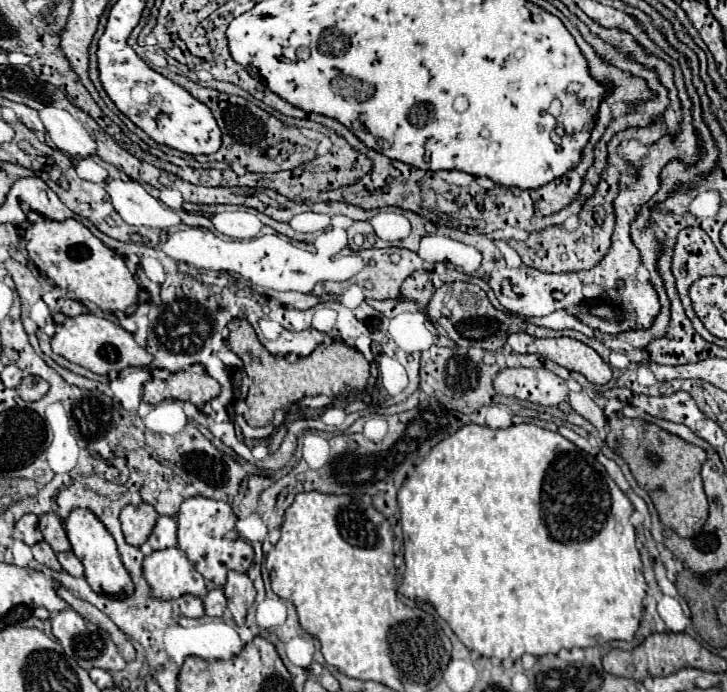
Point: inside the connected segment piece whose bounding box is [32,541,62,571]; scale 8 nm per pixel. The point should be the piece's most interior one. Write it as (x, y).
(43, 553)

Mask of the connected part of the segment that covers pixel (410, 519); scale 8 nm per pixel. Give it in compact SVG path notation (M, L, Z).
M532 423L510 425L506 429L490 429L482 425L464 425L454 435L440 441L428 457L416 467L414 475L404 481L398 491L398 505L402 513L404 546L404 579L398 591L408 599L420 599L430 603L436 613L450 625L454 635L470 649L478 651L482 657L496 659L520 659L524 653L542 657L548 653L558 653L560 649L574 647L594 647L614 639L632 641L642 617L642 601L646 597L646 579L642 575L642 561L636 547L634 527L630 523L632 503L620 491L620 487L610 479L606 469L588 453L580 451L574 443L564 439L560 433L546 431Z

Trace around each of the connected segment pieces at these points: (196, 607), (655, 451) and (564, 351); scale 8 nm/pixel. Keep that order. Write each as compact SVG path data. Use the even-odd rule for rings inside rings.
M182 595L182 597L178 597L176 605L182 611L182 615L186 615L186 617L202 617L204 615L204 605L194 595Z
M616 417L610 421L610 431L604 441L628 463L638 485L652 497L660 521L666 527L674 529L680 537L692 537L700 531L700 527L708 519L708 499L704 495L700 479L700 469L706 461L706 453L700 447L688 445L680 437L670 435L656 425L626 417ZM690 519L694 519L696 523L690 525Z
M512 333L508 337L508 345L516 353L536 353L566 367L568 371L582 373L594 385L606 385L612 379L610 365L602 361L592 347L572 337L538 339L528 333Z

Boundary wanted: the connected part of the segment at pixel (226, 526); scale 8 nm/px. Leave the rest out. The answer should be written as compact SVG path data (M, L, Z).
M190 497L180 505L176 521L178 521L178 547L186 553L194 569L202 573L208 581L224 585L228 571L246 573L246 569L252 565L254 549L250 543L238 537L238 531L234 527L236 515L232 513L232 507L228 503L206 497Z

